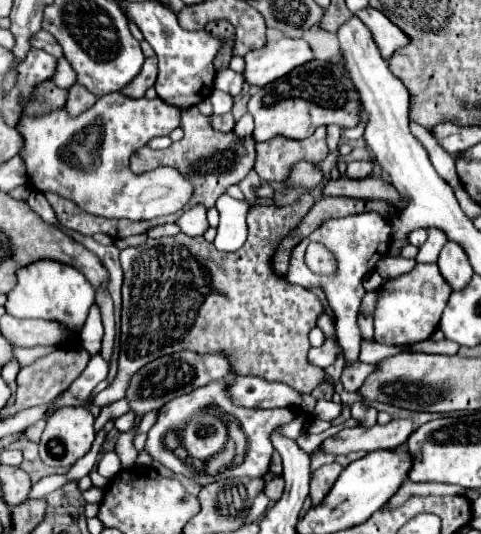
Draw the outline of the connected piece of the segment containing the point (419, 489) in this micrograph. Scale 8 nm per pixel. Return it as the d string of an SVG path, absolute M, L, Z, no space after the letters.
M407 480L389 501L389 507L395 509L404 504L413 495L463 495L464 489L458 485L443 483L414 483Z

